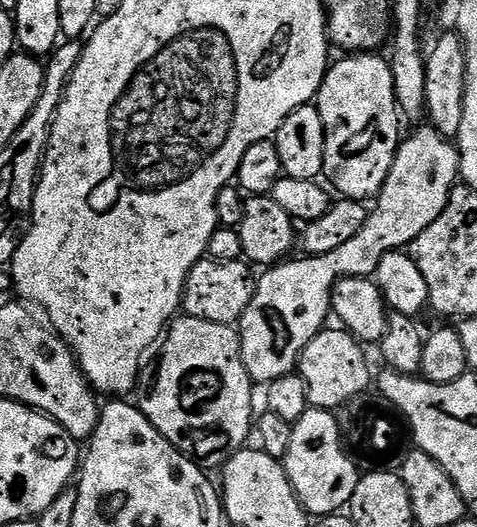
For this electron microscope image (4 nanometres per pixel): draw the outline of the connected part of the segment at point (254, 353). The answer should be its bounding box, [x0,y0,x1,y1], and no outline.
[238,123,460,383]

